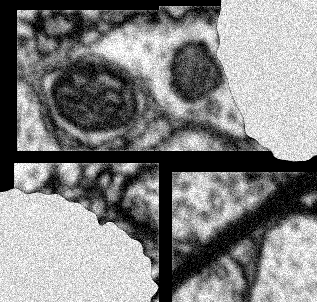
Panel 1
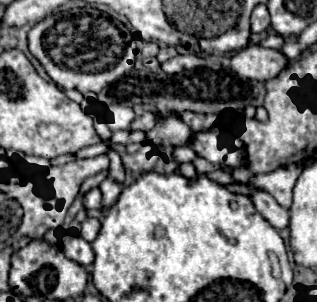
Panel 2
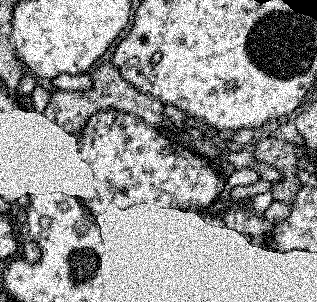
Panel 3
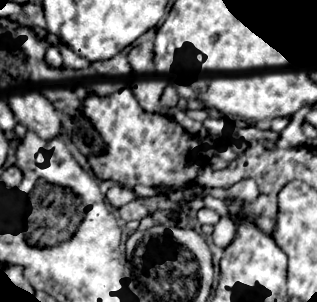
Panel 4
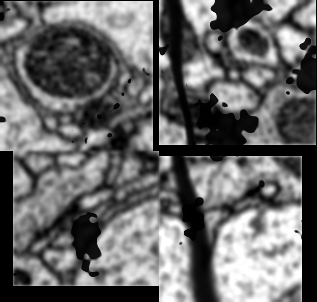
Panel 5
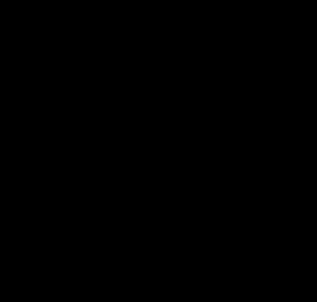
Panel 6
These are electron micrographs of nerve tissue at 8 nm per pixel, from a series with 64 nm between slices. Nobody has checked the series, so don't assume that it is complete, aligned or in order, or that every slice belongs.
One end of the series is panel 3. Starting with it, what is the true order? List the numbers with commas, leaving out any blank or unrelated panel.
3, 1, 4, 5, 2

